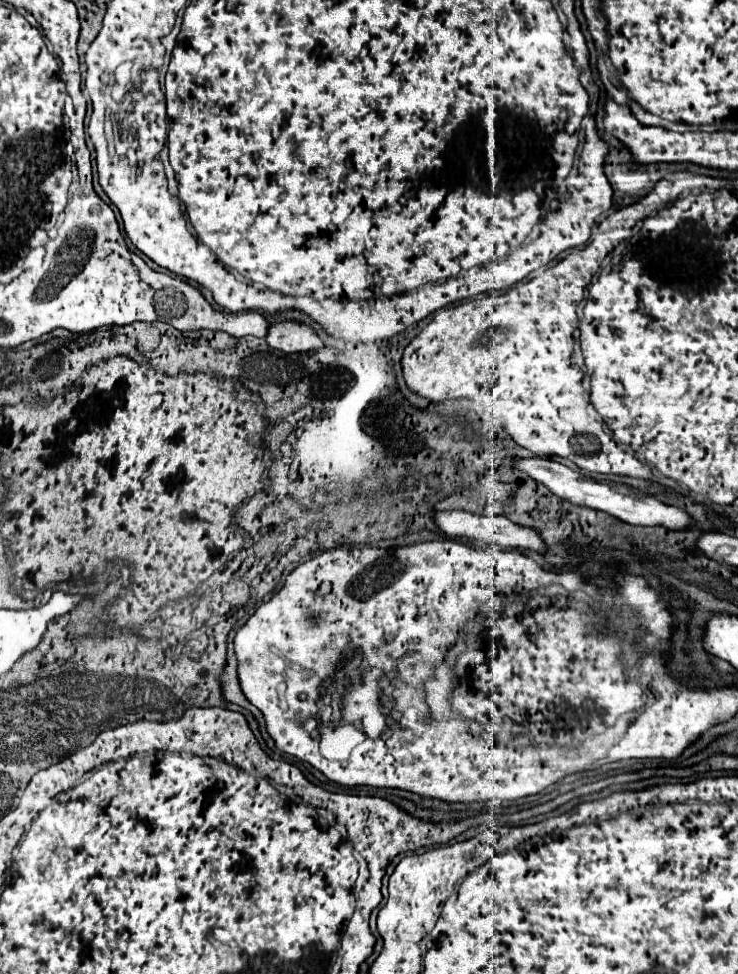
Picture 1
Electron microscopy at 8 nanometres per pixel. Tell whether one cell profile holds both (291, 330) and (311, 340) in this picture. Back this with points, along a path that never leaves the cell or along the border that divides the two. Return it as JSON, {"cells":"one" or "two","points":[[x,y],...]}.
{"cells":"one","points":[[301,332]]}

